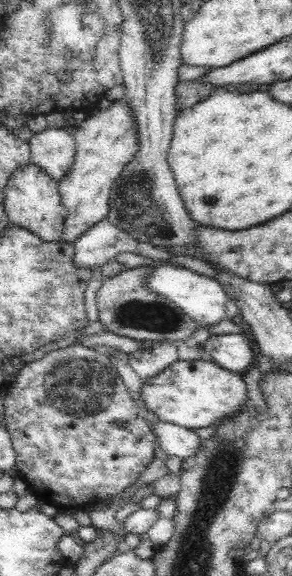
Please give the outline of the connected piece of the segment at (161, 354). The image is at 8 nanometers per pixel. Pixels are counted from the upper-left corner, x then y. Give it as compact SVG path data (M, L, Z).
M171 340L156 341L151 349L128 354L126 360L141 380L150 379L177 361L177 347Z

